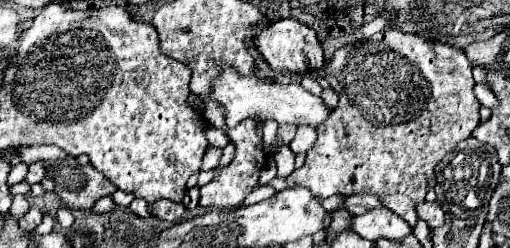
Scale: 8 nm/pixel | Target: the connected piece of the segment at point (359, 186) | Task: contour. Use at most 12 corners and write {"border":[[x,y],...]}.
{"border":[[387,29],[325,65],[339,95],[275,191],[377,195],[417,225],[479,125],[461,49]]}

